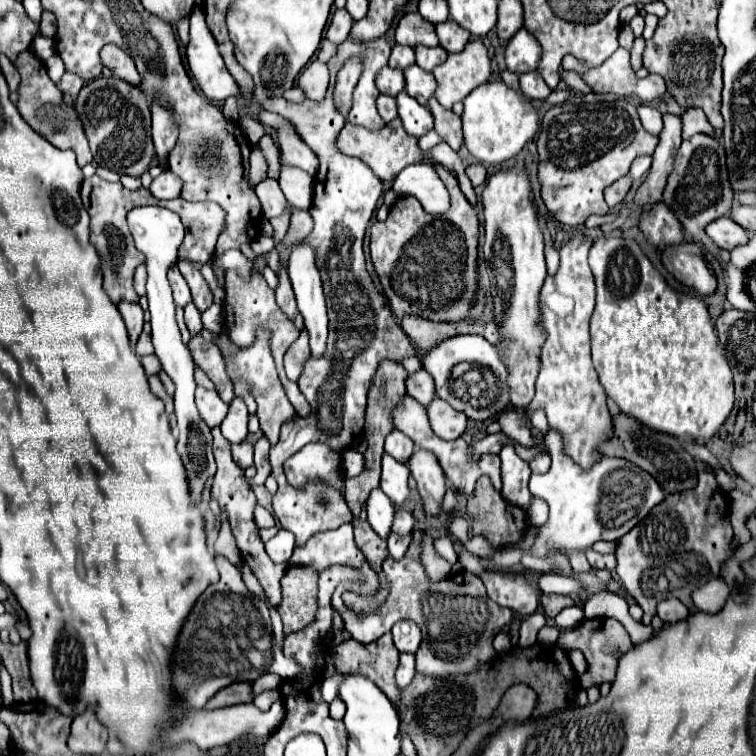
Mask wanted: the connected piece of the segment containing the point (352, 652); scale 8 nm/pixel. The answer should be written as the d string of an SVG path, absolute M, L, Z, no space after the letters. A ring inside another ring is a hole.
M389 632L371 644L359 644L357 640L341 642L339 646L335 646L333 658L339 672L361 674L375 682L393 704L395 700L399 700L399 688L395 684L399 652Z

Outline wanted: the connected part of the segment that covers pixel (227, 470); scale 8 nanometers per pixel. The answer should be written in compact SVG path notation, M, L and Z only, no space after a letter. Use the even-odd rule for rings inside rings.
M213 428L213 454L215 454L215 462L217 462L217 474L215 474L215 480L213 480L213 488L211 488L211 498L219 502L221 508L225 508L229 512L229 522L231 522L231 528L233 528L233 534L237 538L237 546L241 550L241 558L243 562L251 568L251 572L257 576L259 584L263 586L265 590L265 596L269 600L269 604L273 608L277 608L281 604L281 584L279 580L283 578L285 570L287 570L287 564L275 564L271 562L271 558L265 554L265 548L263 548L263 542L259 538L259 530L257 530L257 524L253 520L253 508L257 504L255 500L255 494L243 474L243 470L233 462L231 458L231 450L229 450L229 442L223 438L221 430L219 428Z

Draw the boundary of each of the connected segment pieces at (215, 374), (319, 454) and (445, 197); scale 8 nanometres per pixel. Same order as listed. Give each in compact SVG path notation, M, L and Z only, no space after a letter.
M197 334L189 342L189 350L191 350L191 356L193 356L195 364L213 380L215 390L219 392L219 396L227 404L231 404L231 400L235 398L235 392L233 392L233 384L227 376L225 360L223 360L217 344L211 342L211 340L205 340L201 334Z
M309 444L285 462L285 476L295 488L303 488L311 478L323 478L341 490L343 476L339 474L339 466L341 456L331 456L323 444Z
M413 164L407 166L393 182L393 190L397 194L415 196L423 208L435 216L441 216L449 208L449 192L441 184L433 166Z

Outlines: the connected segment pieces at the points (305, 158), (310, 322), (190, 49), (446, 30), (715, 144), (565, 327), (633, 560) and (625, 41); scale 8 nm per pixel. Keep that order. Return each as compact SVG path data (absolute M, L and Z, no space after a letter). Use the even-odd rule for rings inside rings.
M261 110L259 120L263 126L267 126L269 130L277 130L277 138L279 138L279 148L281 148L281 160L287 166L297 166L303 168L309 174L317 174L319 168L319 160L315 156L315 152L303 142L303 138L299 136L297 128L283 116Z
M307 244L293 246L287 272L289 272L289 280L293 284L293 292L297 296L299 312L305 320L305 330L309 332L311 356L319 358L319 356L325 354L325 346L327 346L327 308L325 308L325 296L323 296L323 286L321 286L321 280L319 280L319 272L315 268L315 252L311 252L311 248L307 248Z
M197 6L189 20L191 20L191 42L187 46L187 62L201 92L209 100L217 102L229 96L239 96L239 86L225 68L217 42L211 30L207 28L203 8Z
M447 20L447 22L441 22L435 26L437 28L437 36L439 36L439 42L441 46L447 50L447 52L459 52L463 50L463 46L469 42L471 34L467 30L463 30L459 24L455 24L453 20Z
M695 134L691 140L685 140L675 154L673 170L667 176L667 186L663 192L663 202L673 208L679 216L683 228L695 238L695 242L703 244L711 256L719 262L721 248L705 234L705 226L711 220L727 216L733 206L733 192L727 180L727 166L725 166L725 150L723 144L707 134Z
M575 234L567 244L561 246L559 270L553 276L547 276L543 284L541 312L543 326L547 330L547 342L543 344L541 352L537 394L525 410L525 416L529 416L537 408L545 410L549 426L563 436L563 452L587 470L601 458L597 446L613 438L613 422L607 410L607 396L597 380L589 348L589 318L595 308L595 280L587 264L591 246L591 236Z
M697 464L697 468L699 484L691 492L667 496L657 506L657 512L641 520L619 540L619 548L615 552L615 572L627 592L643 608L643 624L651 624L653 616L657 614L657 604L671 596L679 598L683 604L689 604L689 608L697 612L691 600L691 592L703 586L707 580L715 578L721 562L725 562L731 554L729 542L733 540L733 528L721 526L723 516L711 516L713 498L719 486L715 476L709 474L703 464Z
M624 24L618 35L619 45L627 50L631 50L635 35L628 24Z

